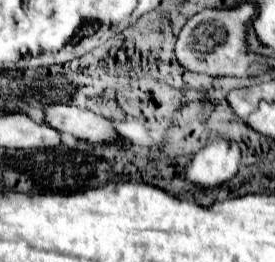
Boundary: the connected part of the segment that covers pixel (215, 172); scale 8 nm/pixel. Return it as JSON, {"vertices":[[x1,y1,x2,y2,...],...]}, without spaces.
{"vertices":[[213,138,187,166,187,180,199,186,219,186,237,174,241,148,227,138]]}

